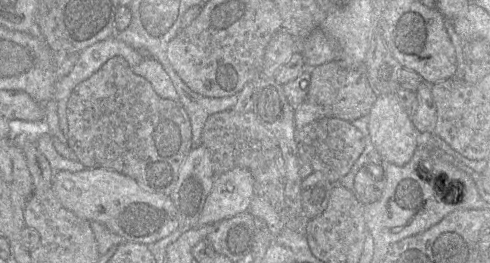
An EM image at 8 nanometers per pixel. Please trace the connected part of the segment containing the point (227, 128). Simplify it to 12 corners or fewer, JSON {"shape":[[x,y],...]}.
{"shape":[[253,111],[209,116],[201,145],[215,177],[254,178],[249,213],[284,229],[278,143]]}

